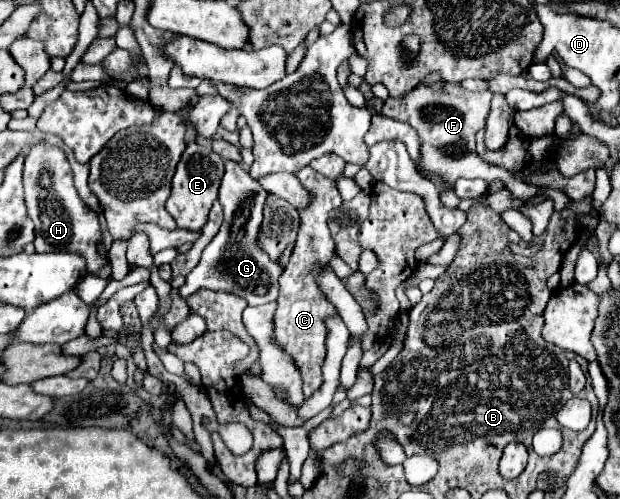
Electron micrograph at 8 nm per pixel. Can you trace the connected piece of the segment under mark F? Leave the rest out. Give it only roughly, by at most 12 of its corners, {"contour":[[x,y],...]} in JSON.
{"contour":[[450,82],[388,98],[382,114],[420,138],[420,170],[446,186],[502,180],[522,202],[566,206],[476,154],[490,92]]}

